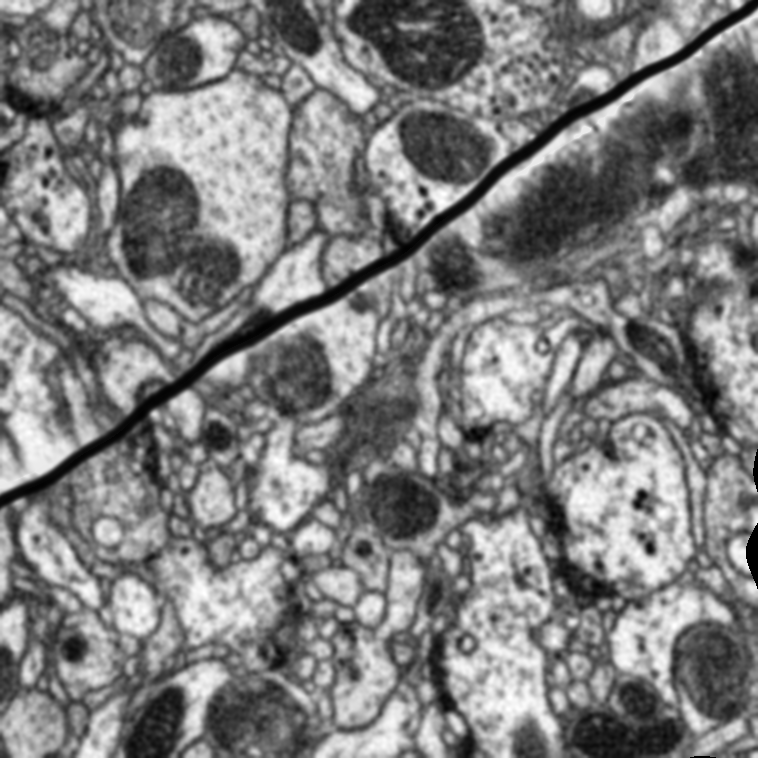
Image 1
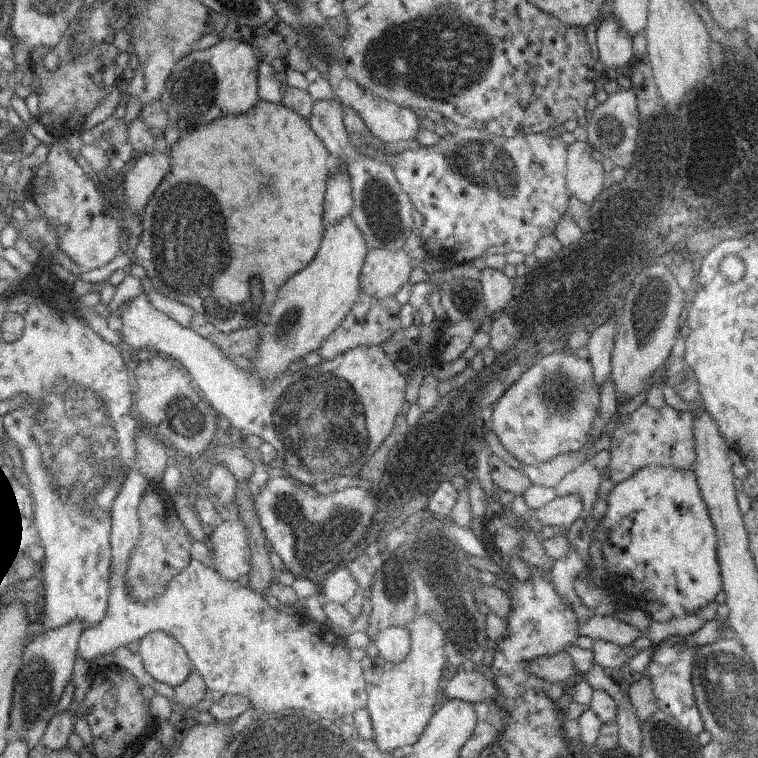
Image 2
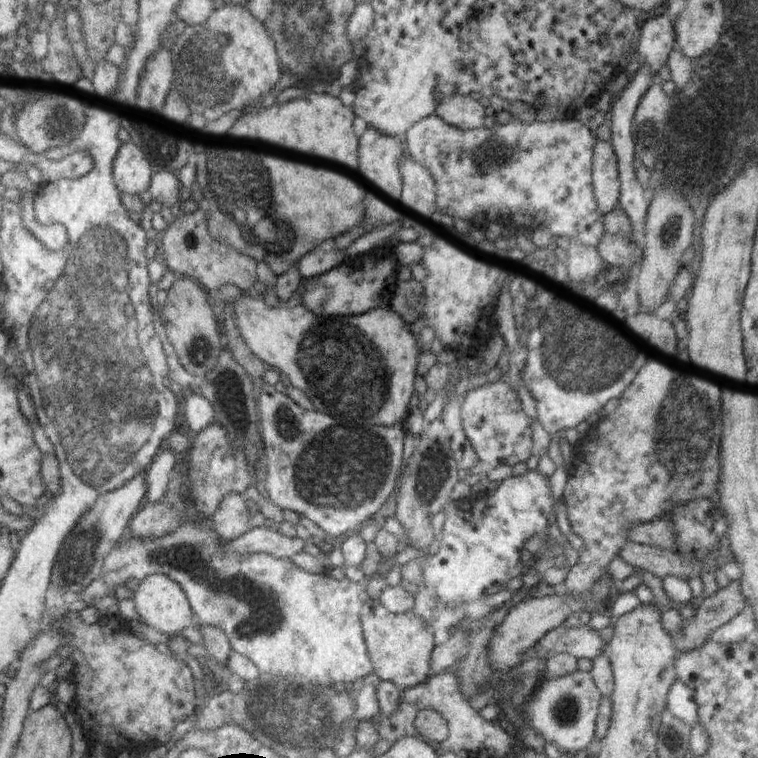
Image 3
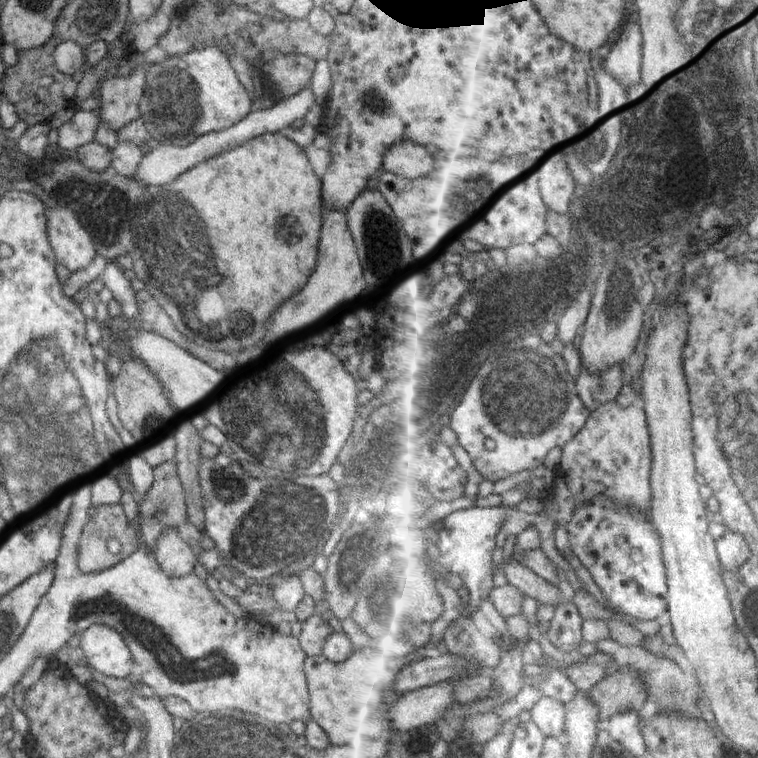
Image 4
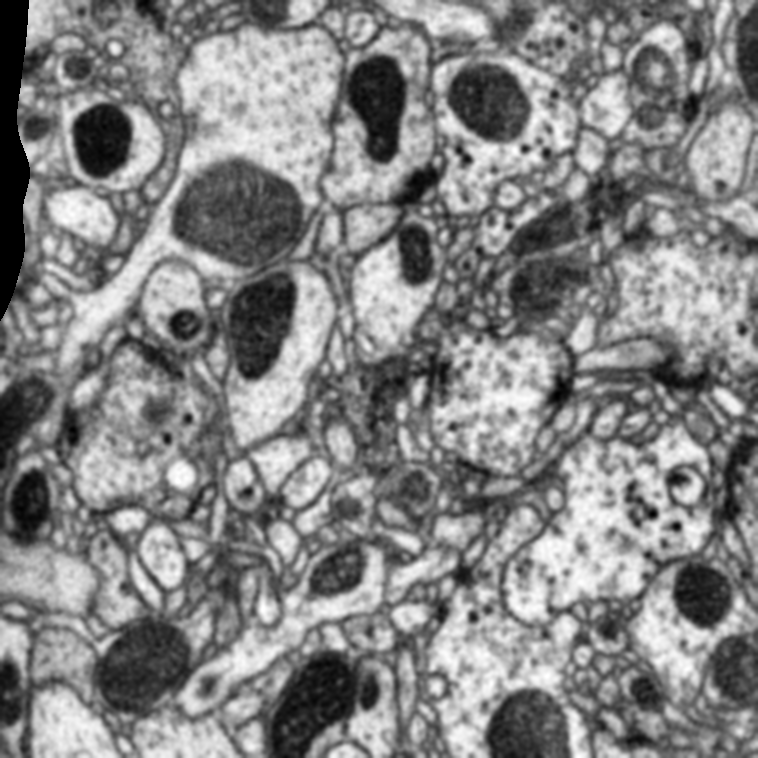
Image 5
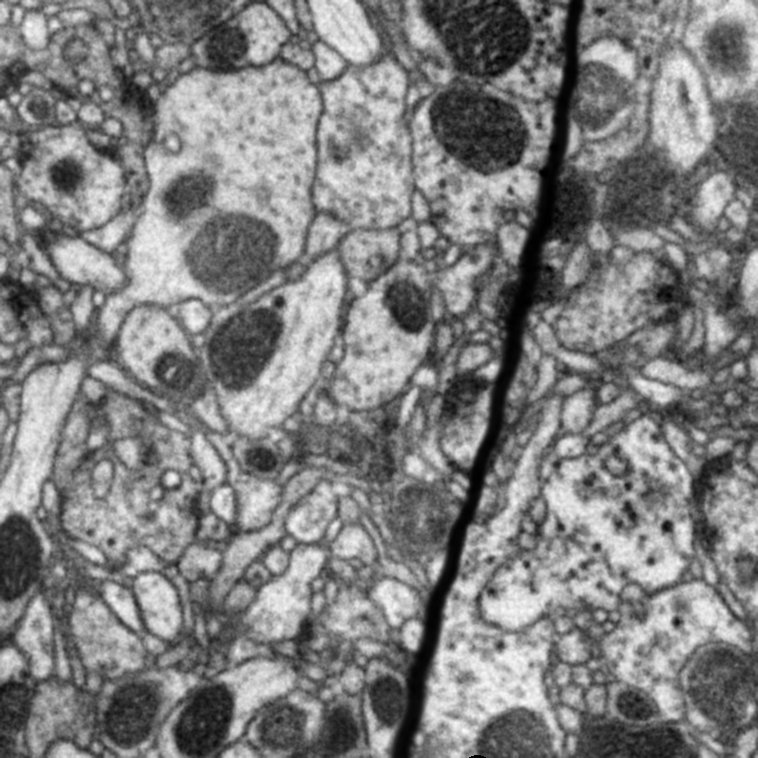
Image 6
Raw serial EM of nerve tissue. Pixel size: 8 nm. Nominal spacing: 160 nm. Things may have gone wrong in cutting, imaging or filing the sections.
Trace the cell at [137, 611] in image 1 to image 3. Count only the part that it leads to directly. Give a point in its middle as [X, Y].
[160, 603]

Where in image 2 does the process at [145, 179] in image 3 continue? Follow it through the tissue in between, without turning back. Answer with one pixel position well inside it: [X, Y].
[67, 198]

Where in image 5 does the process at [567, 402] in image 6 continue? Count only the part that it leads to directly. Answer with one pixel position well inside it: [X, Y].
[609, 416]

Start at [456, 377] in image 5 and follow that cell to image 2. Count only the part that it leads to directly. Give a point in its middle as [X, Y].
[550, 411]

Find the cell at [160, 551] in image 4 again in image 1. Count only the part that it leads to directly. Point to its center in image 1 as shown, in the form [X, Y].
[213, 504]

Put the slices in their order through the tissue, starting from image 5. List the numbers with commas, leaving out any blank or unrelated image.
5, 6, 1, 2, 4, 3

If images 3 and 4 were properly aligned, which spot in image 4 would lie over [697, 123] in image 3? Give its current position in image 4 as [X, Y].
[643, 154]

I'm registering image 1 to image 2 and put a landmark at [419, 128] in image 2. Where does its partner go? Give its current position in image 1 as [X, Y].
[391, 115]

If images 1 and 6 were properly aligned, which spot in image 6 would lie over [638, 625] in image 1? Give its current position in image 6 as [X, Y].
[636, 640]

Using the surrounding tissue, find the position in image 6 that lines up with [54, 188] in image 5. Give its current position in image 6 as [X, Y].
[29, 228]

